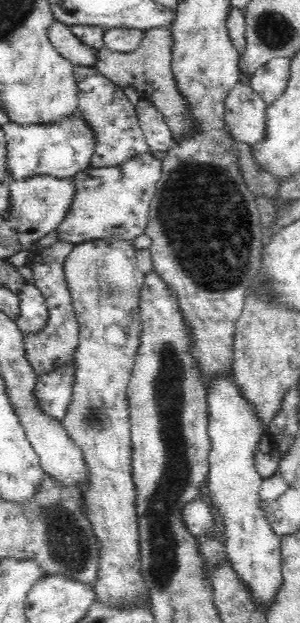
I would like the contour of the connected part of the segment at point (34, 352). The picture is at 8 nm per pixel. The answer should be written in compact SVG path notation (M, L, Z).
M61 240L55 241L55 244L50 244L49 248L44 248L29 261L34 284L43 294L48 308L44 327L41 330L23 334L22 338L26 359L37 377L74 364L74 352L78 345L80 328L72 305L70 288L64 275L64 262L73 245Z

